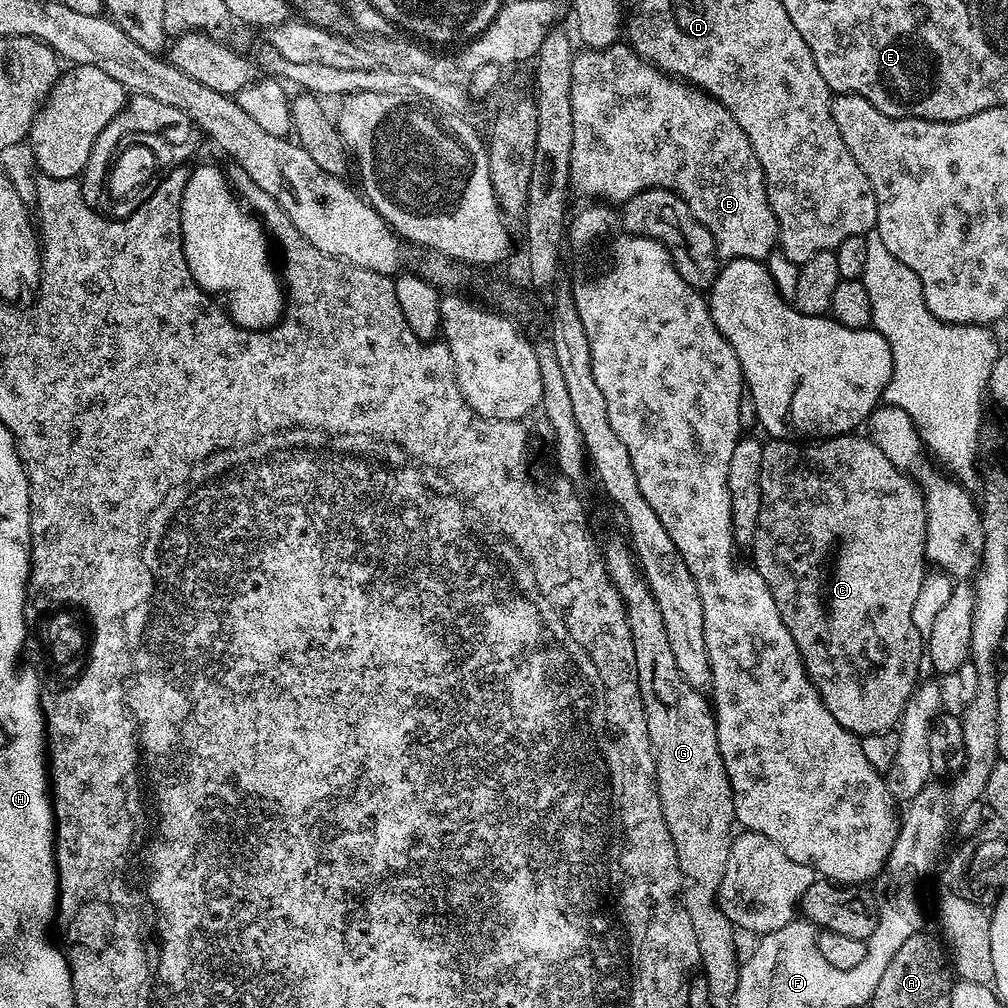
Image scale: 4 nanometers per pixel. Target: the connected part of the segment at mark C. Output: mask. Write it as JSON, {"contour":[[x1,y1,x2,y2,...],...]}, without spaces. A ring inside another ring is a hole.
{"contour":[[845,434,817,439,815,442,797,442,795,440,769,439,762,448,761,462,761,509,758,515,757,529,750,547,751,563,762,574,766,586,770,586,770,594,774,594,774,602,778,605,778,614,782,622,786,622,786,630,790,630,790,638,794,638,794,646,798,646,798,654,804,663,804,669,812,685,818,690,826,710,834,714,834,718,846,730,855,736,869,736,893,731,900,723,900,715,904,707,912,699,912,691,916,689,920,672,920,663,926,652,878,652,876,646,880,636,876,634,920,634,914,626,914,602,918,599,918,590,922,590,922,582,926,575,926,506,924,495,912,477,900,472,894,462,882,454,875,439,868,440,861,434]]}

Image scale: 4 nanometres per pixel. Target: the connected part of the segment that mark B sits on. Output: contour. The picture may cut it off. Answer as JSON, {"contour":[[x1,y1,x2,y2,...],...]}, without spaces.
{"contour":[[617,42,611,44,608,48,593,48,591,50,580,50,575,53,573,58,573,78,570,83,570,110,573,112,573,148,569,160,569,178,571,180,571,191,576,192,580,196,588,196,584,198,591,198,596,202,611,202,613,205,623,205,625,200,629,200,634,194,638,194,647,188,668,188,672,192,677,192,681,198,686,202,686,206,690,206,690,214,694,214,694,218,698,218,698,222,702,222,706,226,706,230,710,232,714,242,716,243,716,255,723,258,725,261,729,260,758,260,761,262,767,261,770,253,774,251,778,244,778,226,774,218,774,210,768,205,768,195,766,194,766,186,764,185,764,171,758,162,758,158,754,154,754,150,750,146,750,142,746,138,746,134,742,130,742,126,738,126,738,122,734,122,734,118,730,114,730,110,726,110,726,106,722,106,717,100,713,100,707,92,700,91,699,88,686,84,682,80,676,79,674,76,667,76,666,73,660,71,655,64,649,64,643,56,639,56,631,46,624,42]]}

